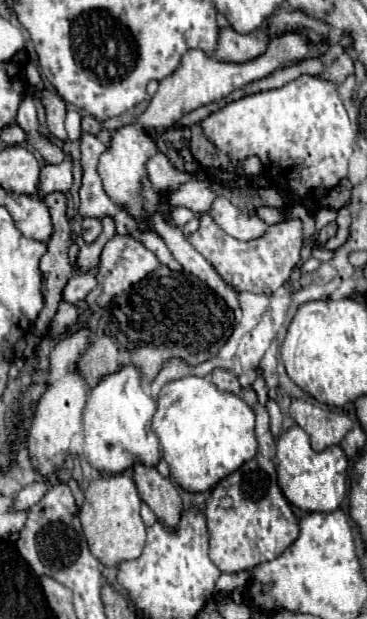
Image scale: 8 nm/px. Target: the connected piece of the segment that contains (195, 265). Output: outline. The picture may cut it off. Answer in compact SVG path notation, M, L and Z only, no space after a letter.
M153 214L151 216L151 228L165 240L165 244L169 246L171 254L175 256L175 260L183 266L185 272L191 272L195 276L199 276L203 282L207 282L209 288L213 288L225 302L229 308L235 310L235 318L241 318L241 310L237 304L237 292L217 274L217 270L213 270L213 266L185 240L183 232L179 228L173 228L165 222L165 218L161 214Z

